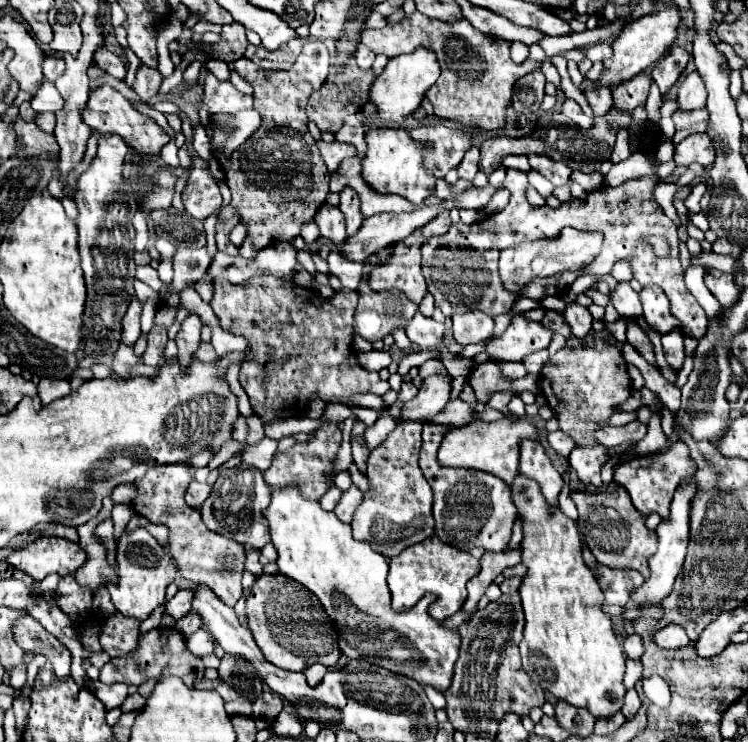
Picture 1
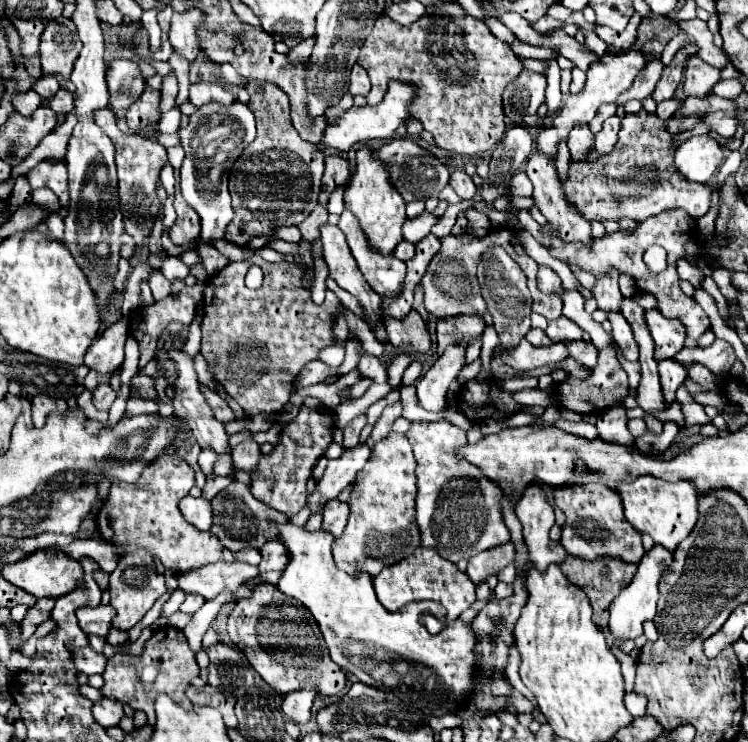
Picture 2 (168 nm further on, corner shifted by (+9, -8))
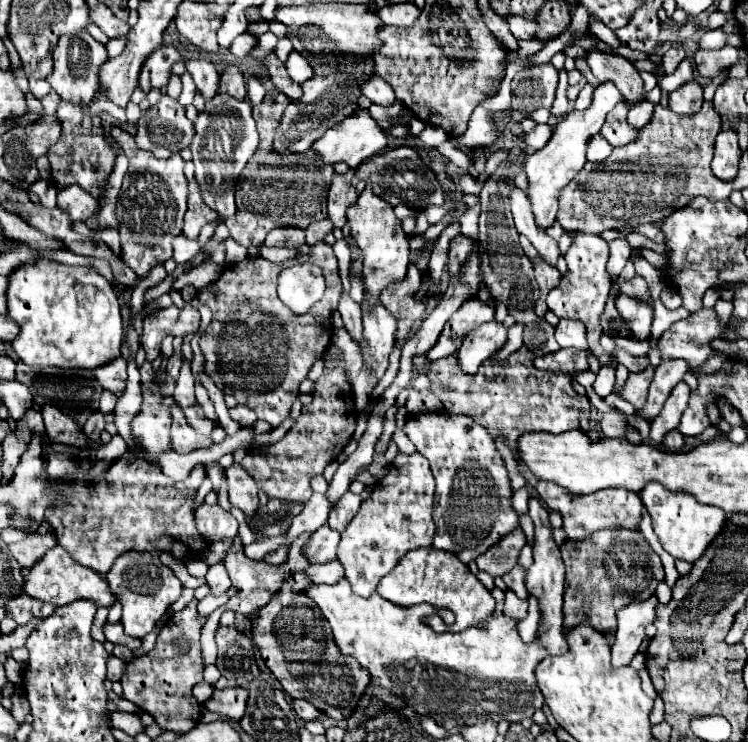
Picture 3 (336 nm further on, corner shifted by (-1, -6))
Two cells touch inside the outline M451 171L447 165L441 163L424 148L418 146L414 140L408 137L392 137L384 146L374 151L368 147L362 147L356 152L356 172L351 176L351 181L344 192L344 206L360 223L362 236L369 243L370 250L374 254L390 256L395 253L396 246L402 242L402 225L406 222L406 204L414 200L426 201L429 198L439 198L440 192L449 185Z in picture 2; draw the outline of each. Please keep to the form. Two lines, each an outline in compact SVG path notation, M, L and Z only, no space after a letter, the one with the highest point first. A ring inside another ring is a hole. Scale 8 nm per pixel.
M392 137L384 146L374 151L373 155L374 159L385 166L389 183L399 192L405 204L414 200L426 201L432 197L439 198L440 192L449 185L451 176L449 167L408 137Z
M362 147L356 152L356 172L351 176L348 188L344 192L344 206L360 223L362 236L369 243L374 254L390 256L396 246L402 242L402 225L406 222L406 204L397 190L388 181L388 171L379 160L374 159L373 150Z

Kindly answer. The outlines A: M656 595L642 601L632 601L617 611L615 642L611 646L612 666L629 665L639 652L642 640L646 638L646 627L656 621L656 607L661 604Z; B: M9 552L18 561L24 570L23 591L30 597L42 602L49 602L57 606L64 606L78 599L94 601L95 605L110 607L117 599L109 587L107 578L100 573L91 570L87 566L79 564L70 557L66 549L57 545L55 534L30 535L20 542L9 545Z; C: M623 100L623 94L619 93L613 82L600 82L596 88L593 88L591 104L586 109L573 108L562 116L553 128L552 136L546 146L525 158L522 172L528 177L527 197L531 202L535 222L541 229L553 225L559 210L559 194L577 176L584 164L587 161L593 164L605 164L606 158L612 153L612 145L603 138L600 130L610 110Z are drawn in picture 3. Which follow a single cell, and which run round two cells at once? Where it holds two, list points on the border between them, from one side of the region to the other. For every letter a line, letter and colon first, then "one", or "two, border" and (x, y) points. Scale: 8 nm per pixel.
A: one
B: two, border (57, 545), (48, 549), (33, 566), (25, 571)
C: two, border (599, 133), (595, 133), (586, 142), (585, 158), (587, 160)

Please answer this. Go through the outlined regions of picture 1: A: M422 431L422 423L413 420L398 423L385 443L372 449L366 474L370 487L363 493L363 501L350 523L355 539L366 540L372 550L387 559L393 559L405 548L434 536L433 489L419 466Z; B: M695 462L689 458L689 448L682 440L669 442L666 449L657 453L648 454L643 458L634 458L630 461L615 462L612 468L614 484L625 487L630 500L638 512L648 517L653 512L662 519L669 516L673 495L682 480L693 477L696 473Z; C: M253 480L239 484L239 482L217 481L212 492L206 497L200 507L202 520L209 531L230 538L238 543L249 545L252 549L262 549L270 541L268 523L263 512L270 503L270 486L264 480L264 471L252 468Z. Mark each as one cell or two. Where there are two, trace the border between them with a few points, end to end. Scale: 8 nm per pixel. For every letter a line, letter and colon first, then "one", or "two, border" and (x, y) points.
A: one
B: one
C: one

